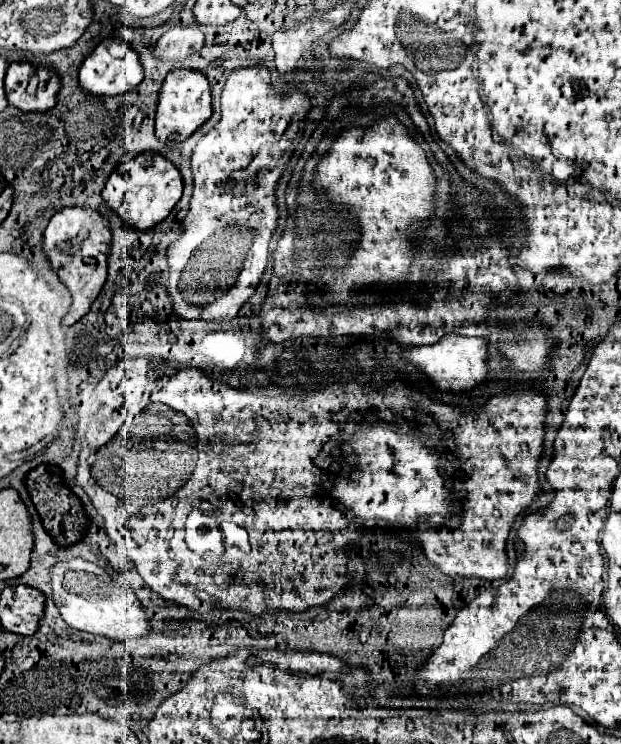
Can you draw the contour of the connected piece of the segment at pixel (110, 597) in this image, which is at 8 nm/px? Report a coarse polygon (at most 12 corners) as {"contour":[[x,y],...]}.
{"contour":[[83,558],[51,566],[67,626],[131,642],[149,626],[131,590]]}

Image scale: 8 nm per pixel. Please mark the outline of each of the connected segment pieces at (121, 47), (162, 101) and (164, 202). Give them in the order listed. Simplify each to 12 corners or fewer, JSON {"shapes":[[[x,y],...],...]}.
{"shapes":[[[101,42],[81,64],[87,94],[117,96],[143,80],[139,56]],[[173,70],[159,92],[155,136],[171,146],[211,118],[203,74]],[[159,154],[117,166],[101,198],[145,232],[181,198],[181,174]]]}

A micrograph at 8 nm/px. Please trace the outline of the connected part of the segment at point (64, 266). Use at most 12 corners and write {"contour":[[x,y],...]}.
{"contour":[[95,210],[57,212],[43,254],[87,314],[107,278],[111,232]]}

